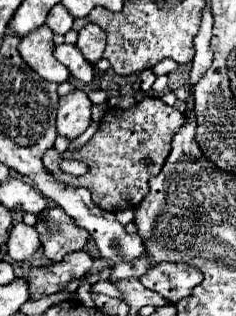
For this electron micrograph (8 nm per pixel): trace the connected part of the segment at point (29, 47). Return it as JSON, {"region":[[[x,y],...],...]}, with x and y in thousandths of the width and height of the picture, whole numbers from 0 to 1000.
{"region":[[[165,85],[106,111],[81,136],[89,187],[191,256],[267,263],[292,250],[292,218],[225,180],[225,98],[208,85]]]}

